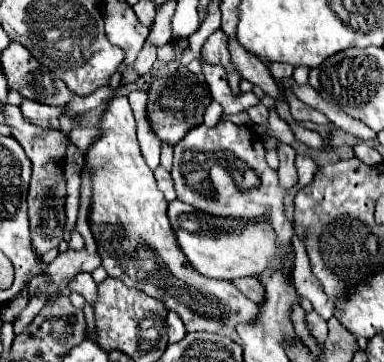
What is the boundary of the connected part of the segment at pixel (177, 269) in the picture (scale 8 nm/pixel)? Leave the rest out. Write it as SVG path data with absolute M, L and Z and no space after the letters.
M122 95L108 101L106 111L100 115L98 131L100 137L88 147L84 155L84 171L90 175L92 181L92 205L90 205L88 223L98 245L102 265L108 271L108 275L122 279L128 287L140 289L146 295L158 297L158 301L162 301L170 311L176 311L180 315L188 333L214 331L220 335L228 335L234 341L240 341L236 333L236 325L242 321L254 321L258 313L258 305L246 299L230 281L218 281L200 275L180 253L166 215L168 203L164 201L164 195L158 191L156 179L140 153L138 139L136 139L136 121L128 105L128 97Z

